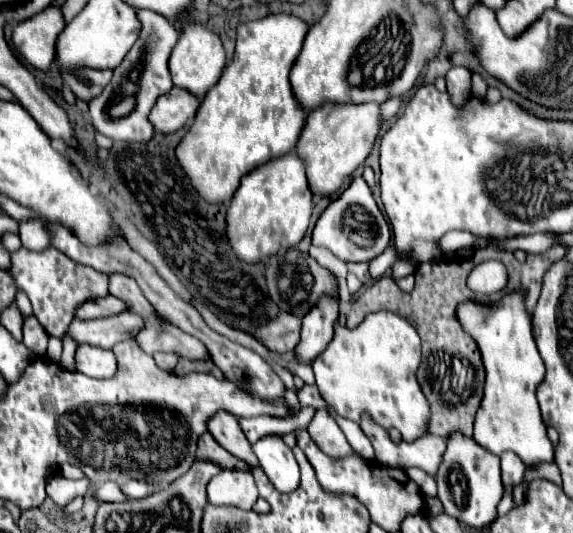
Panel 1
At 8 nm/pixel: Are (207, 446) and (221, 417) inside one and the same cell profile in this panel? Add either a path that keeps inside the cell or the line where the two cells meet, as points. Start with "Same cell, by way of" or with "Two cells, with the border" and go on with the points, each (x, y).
Two cells, with the border (208, 431), (227, 452), (250, 464), (251, 470)

